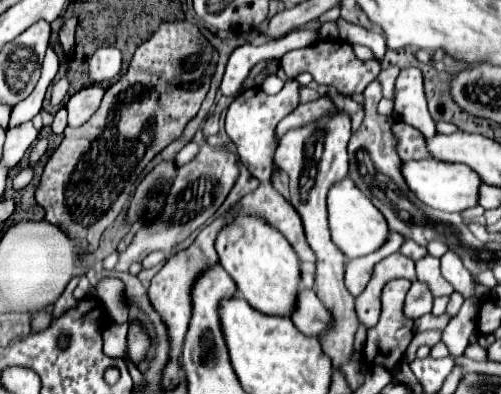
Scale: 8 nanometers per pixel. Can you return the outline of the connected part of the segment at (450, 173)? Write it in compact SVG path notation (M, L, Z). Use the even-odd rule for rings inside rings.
M429 158L429 160L417 160L413 164L403 164L401 170L403 170L403 176L405 176L409 188L415 192L415 196L423 204L427 204L435 210L463 212L463 210L479 206L479 188L483 184L483 180L477 172L473 172L465 164L449 164L449 162Z

